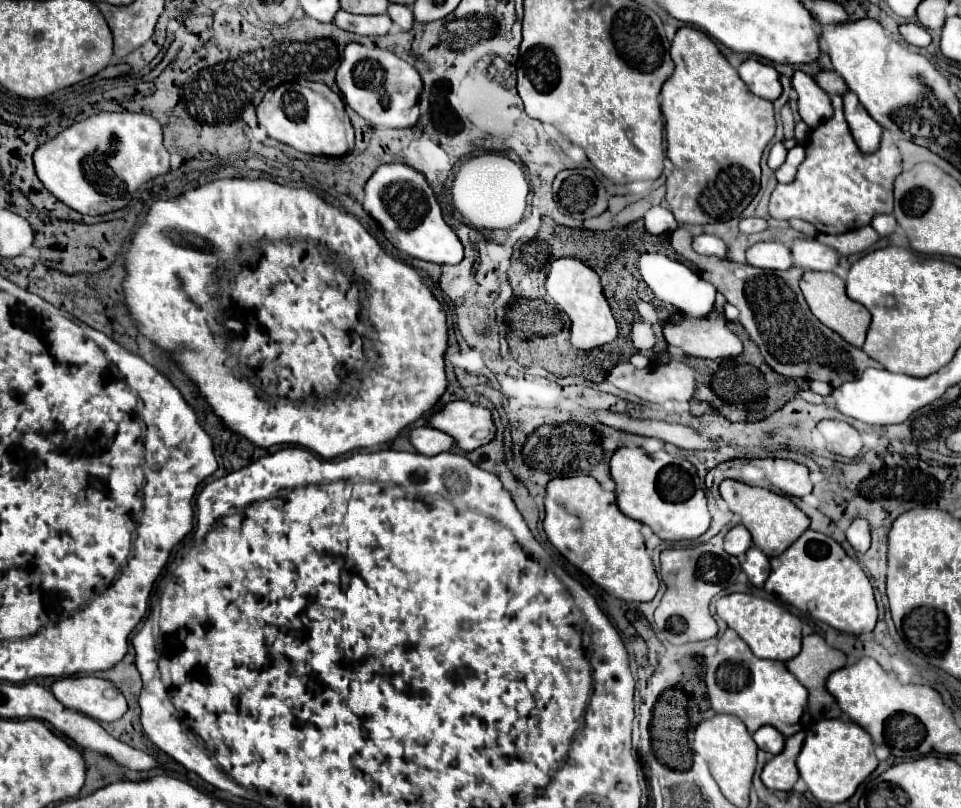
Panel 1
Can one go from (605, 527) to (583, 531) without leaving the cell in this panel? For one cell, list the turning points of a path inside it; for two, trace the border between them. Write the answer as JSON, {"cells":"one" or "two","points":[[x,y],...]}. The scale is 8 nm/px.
{"cells":"one","points":[[594,534]]}

